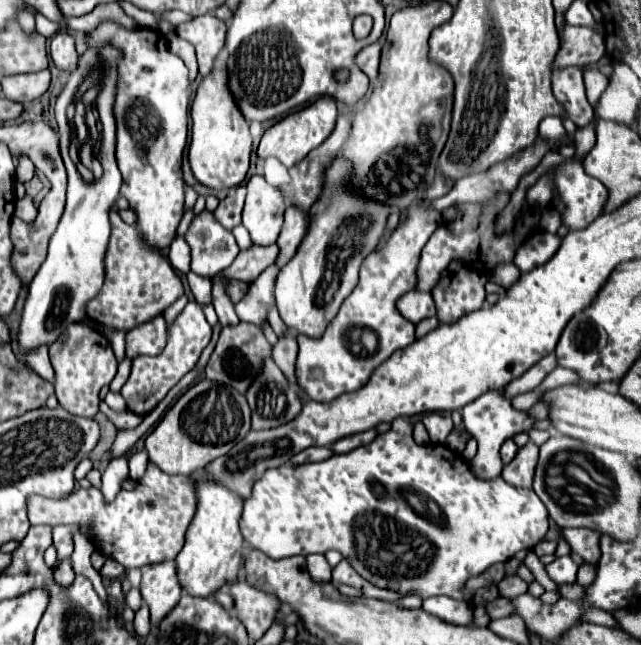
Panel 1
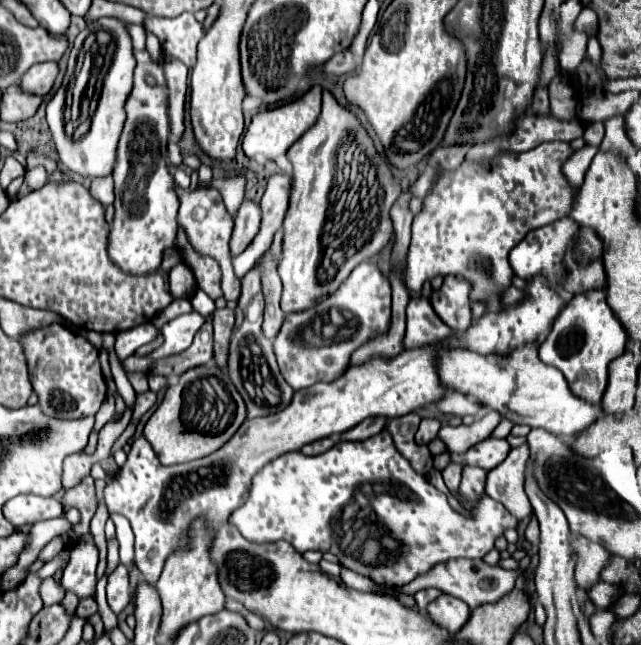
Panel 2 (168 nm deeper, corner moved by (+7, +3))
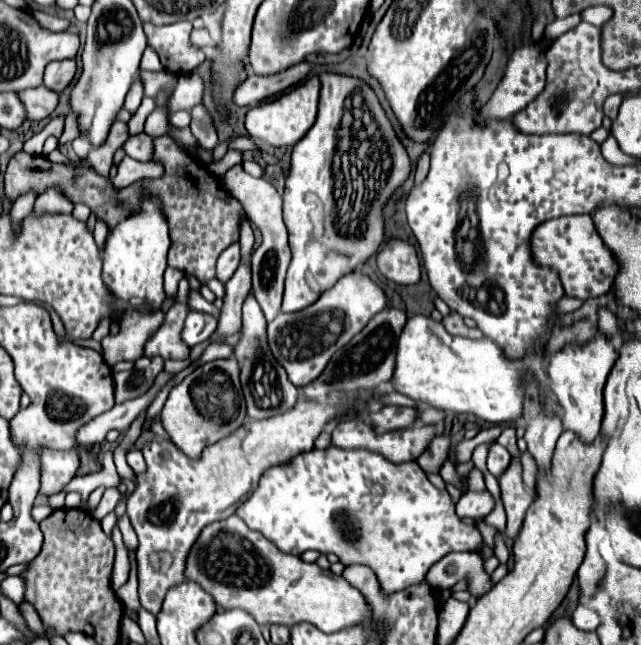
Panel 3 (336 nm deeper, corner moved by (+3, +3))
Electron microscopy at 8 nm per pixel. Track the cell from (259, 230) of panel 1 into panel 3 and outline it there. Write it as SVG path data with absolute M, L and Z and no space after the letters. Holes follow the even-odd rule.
M240 242L230 244L218 258L218 266L216 266L216 278L220 282L226 282L238 268L240 262Z

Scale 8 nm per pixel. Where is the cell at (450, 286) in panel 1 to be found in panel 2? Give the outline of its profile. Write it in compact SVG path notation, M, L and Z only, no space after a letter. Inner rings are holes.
M448 276L444 278L444 284L440 290L432 292L432 308L440 316L446 326L450 326L454 332L464 332L470 328L470 284L462 282L462 278Z

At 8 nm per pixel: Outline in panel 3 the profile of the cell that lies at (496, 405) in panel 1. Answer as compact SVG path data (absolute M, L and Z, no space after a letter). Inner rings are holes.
M466 490L456 504L456 514L460 518L464 518L464 516L468 516L468 518L486 518L492 510L494 510L494 498L488 490L482 490L482 492Z

